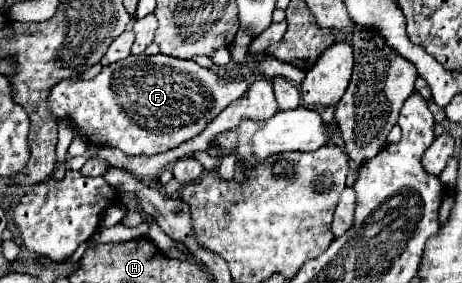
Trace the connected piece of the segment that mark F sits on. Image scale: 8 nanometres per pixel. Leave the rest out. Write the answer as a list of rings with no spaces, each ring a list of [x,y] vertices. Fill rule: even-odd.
[[[130,55],[112,65],[106,65],[94,79],[64,79],[52,87],[48,95],[48,109],[52,119],[68,119],[68,123],[86,137],[90,145],[96,147],[116,147],[130,157],[136,155],[154,155],[164,153],[180,143],[202,133],[208,123],[212,123],[224,107],[236,101],[242,91],[248,89],[246,81],[232,83],[224,77],[218,77],[210,69],[200,67],[194,61],[182,61],[168,55]]]

